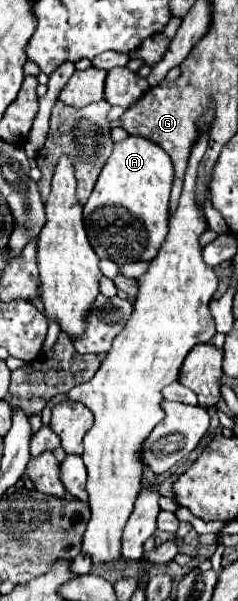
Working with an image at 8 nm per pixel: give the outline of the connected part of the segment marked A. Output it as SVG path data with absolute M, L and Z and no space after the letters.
M127 137L113 145L113 153L101 169L97 185L83 207L89 243L101 259L123 265L131 261L151 261L157 255L167 235L173 175L171 157L149 139Z

